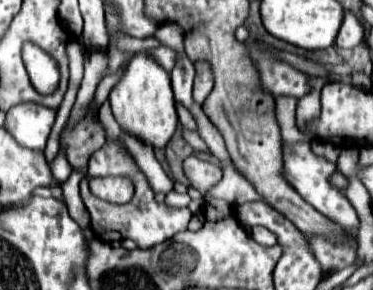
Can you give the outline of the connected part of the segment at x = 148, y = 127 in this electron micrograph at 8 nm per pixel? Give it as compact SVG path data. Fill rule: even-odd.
M138 52L130 60L130 64L124 70L124 76L110 92L110 106L112 106L116 122L122 128L128 128L128 132L136 132L136 136L144 138L144 142L152 146L166 146L178 124L170 76L146 52Z

